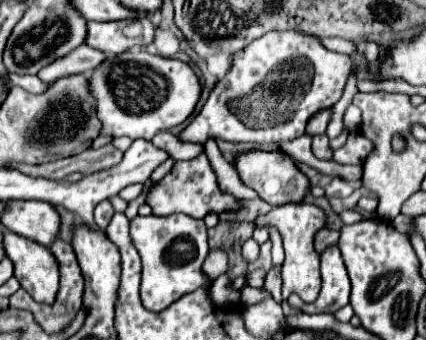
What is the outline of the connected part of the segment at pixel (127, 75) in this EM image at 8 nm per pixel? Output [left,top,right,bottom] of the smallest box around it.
[90,51,202,141]

